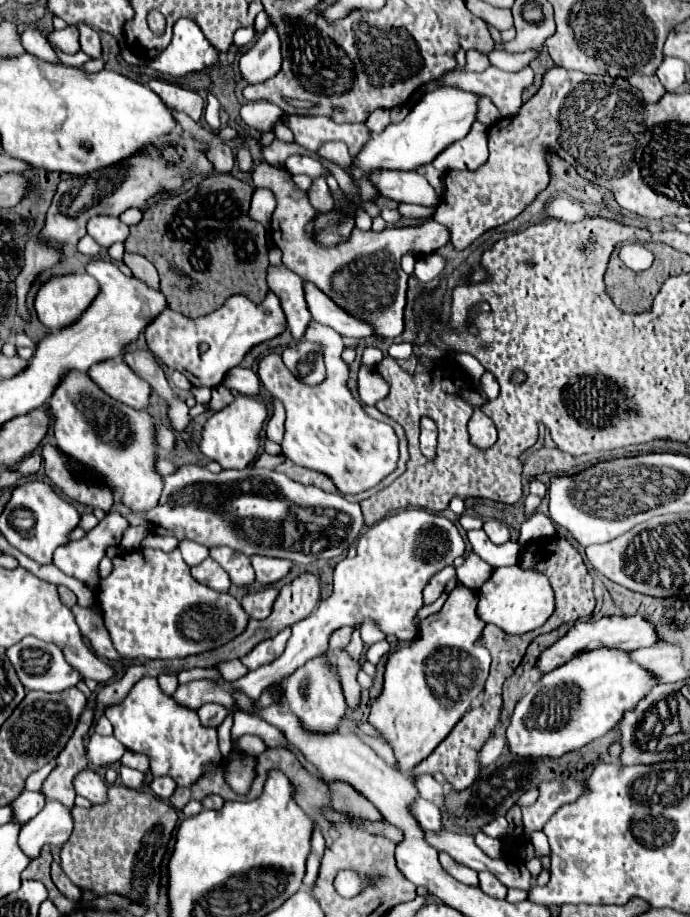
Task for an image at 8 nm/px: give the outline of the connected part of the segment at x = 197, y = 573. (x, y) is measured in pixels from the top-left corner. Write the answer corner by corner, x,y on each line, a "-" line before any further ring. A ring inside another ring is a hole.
206,558
204,562
200,562
198,566
192,568
192,576
200,582
206,584
218,592
228,592
230,588
230,578
224,572
224,568
216,562
212,562
212,558

